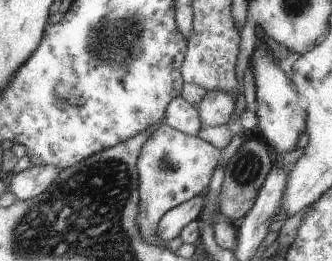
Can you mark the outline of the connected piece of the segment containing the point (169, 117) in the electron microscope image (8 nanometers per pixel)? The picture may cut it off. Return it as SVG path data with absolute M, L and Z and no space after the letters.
M173 98L169 102L164 112L162 121L174 129L181 130L183 134L189 136L196 136L197 132L201 130L201 122L197 114L197 109L193 108L183 98Z

